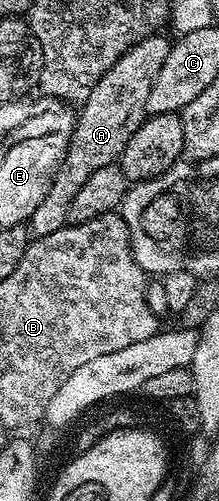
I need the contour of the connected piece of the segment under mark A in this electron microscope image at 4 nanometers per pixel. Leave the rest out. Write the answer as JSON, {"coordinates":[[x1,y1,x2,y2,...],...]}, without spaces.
{"coordinates":[[155,35,137,41,127,53,120,55,120,59,116,59,116,63,112,63,110,70,98,80,96,87,81,106,82,113,80,109,74,122,68,151,52,179,52,187,48,187,48,191,42,195,41,201,38,202,36,211,32,211,30,216,28,228,35,238,52,235,52,231,60,231,67,225,68,211,72,211,72,199,76,199,80,187,84,187,84,183,88,183,88,179,92,179,92,175,96,175,96,171,115,164,121,158,128,139,132,139,136,127,140,127,140,123,146,120,148,116,146,112,148,91,152,91,152,83,156,79,156,75,160,75,160,67,164,67,164,59,168,59,168,51,172,44,171,38,162,36]]}

